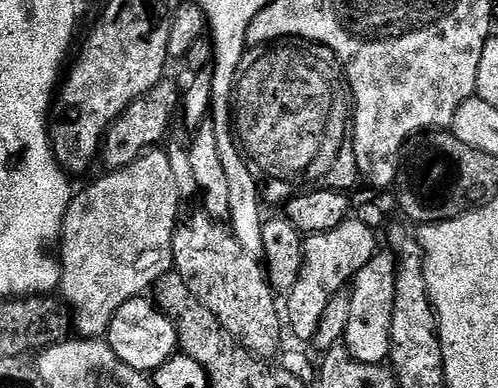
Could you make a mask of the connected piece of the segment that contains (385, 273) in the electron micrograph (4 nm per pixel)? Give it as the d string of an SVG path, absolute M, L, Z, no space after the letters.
M380 250L357 273L350 285L352 305L345 337L345 347L354 360L366 364L383 364L391 355L391 323L395 297L397 261L390 251Z

